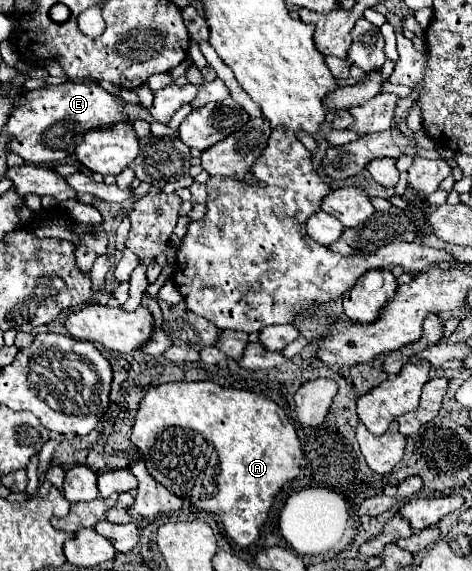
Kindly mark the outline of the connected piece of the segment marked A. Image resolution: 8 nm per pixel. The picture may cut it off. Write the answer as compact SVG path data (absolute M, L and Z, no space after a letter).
M198 381L198 383L164 383L164 385L158 385L158 387L152 387L144 399L140 401L140 409L136 413L136 421L134 421L134 427L132 427L132 443L138 447L138 451L142 453L144 457L144 463L148 467L148 473L160 483L164 485L168 491L172 491L174 495L178 495L180 499L186 499L190 501L190 505L198 511L204 511L204 513L212 513L220 519L220 523L224 525L226 533L232 537L232 541L240 547L250 547L254 545L258 539L260 539L260 529L262 525L266 523L268 519L268 513L270 513L270 507L276 499L276 495L284 489L284 485L288 485L290 481L294 481L298 475L300 475L300 463L298 459L302 457L302 449L300 449L300 441L296 437L296 429L292 423L284 421L282 409L258 395L258 393L252 393L252 391L240 391L240 389L224 389L224 387L218 387L216 383L212 381Z

